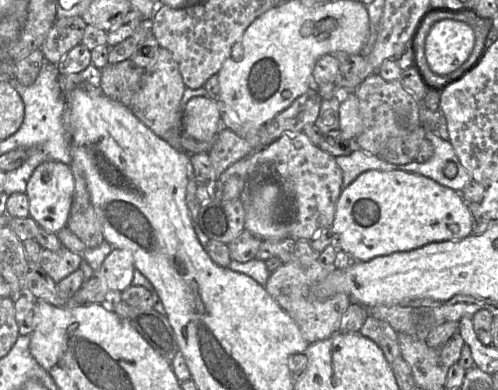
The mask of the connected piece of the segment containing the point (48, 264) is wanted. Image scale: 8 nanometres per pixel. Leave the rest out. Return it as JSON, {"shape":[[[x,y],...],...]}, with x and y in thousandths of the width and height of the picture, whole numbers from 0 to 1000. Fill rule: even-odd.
{"shape":[[[124,631],[116,644],[82,636],[78,677],[114,728],[151,697],[165,674],[165,656]]]}

